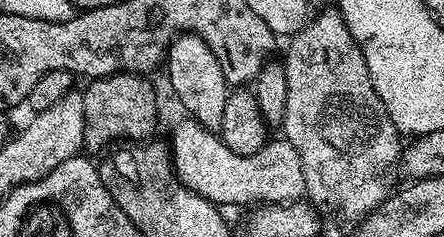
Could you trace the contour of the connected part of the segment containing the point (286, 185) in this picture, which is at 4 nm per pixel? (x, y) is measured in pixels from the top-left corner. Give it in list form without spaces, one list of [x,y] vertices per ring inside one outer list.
[[[183,120],[176,126],[176,131],[173,132],[172,138],[170,137],[170,149],[172,151],[172,166],[176,170],[176,174],[180,178],[180,182],[186,188],[190,188],[194,192],[198,192],[198,196],[202,196],[206,200],[216,203],[221,208],[227,206],[244,206],[247,202],[251,204],[283,204],[286,202],[299,202],[306,195],[306,176],[302,174],[302,156],[298,156],[298,148],[294,148],[294,144],[290,144],[288,139],[283,136],[273,137],[271,140],[264,143],[264,146],[258,152],[254,152],[250,156],[242,156],[238,152],[230,152],[230,148],[226,148],[226,144],[220,138],[219,133],[206,129],[198,122],[191,120]]]

